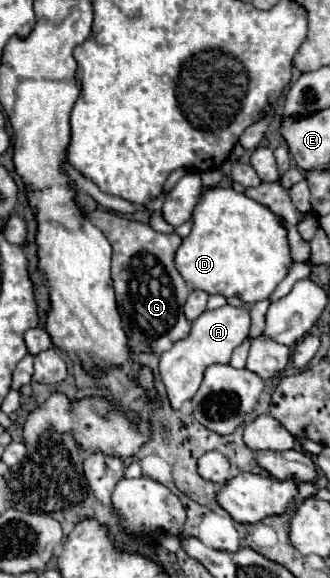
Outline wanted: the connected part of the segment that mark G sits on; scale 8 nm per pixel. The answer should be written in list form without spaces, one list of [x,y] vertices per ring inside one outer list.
[[[97,209],[85,213],[85,219],[99,227],[113,247],[111,279],[131,351],[161,355],[173,347],[175,341],[185,339],[191,331],[191,323],[185,319],[183,305],[191,287],[175,267],[175,251],[181,245],[181,237],[177,233],[157,233],[149,225],[127,221],[123,215],[111,211]]]

